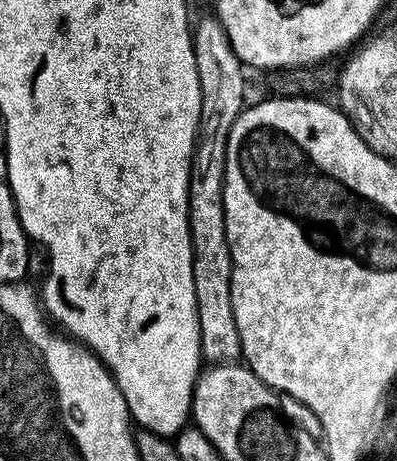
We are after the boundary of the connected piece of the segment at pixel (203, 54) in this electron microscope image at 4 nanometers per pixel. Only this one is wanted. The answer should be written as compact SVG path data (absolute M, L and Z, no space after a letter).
M215 16L201 18L192 23L195 72L199 72L201 93L201 124L197 132L197 144L193 147L193 163L189 166L189 231L193 249L193 279L195 280L195 304L199 316L199 344L201 356L209 364L233 364L242 357L239 340L239 324L235 324L235 308L231 308L231 272L233 261L227 244L227 224L223 212L223 184L227 164L227 136L231 136L231 124L247 105L245 99L246 67L239 60L231 40L221 21Z

